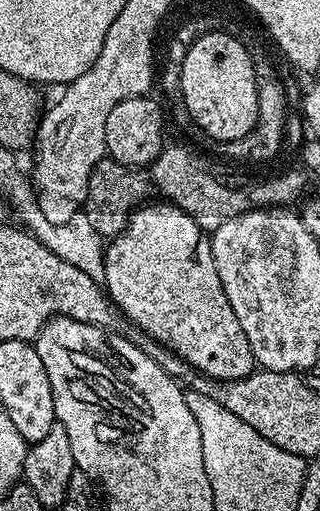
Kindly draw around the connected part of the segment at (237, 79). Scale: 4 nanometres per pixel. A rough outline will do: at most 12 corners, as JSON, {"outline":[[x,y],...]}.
{"outline":[[218,29],[182,65],[190,120],[218,144],[257,123],[248,49]]}

